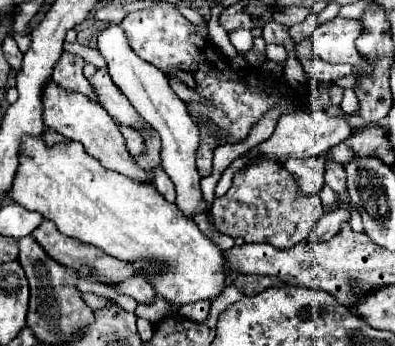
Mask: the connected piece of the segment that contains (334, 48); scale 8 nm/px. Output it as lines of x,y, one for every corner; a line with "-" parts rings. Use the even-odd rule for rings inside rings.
335,17
319,25
313,33
313,51
315,57
327,63
351,63
353,67
367,69
363,57
357,55
355,39
361,35
363,27
357,19

